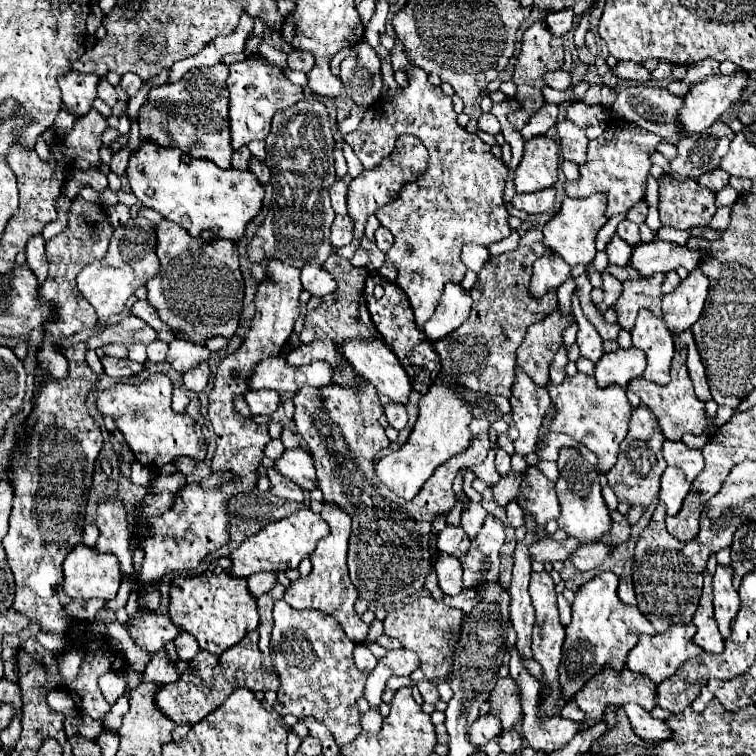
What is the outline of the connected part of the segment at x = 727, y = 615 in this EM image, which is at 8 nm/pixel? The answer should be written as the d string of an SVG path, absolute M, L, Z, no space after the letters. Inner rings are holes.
M718 564L714 574L714 612L724 640L730 638L730 624L736 618L738 610L740 598L732 586L732 568Z

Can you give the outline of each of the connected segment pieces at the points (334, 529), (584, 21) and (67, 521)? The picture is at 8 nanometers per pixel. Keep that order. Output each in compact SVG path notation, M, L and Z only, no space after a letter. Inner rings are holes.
M324 502L322 518L330 524L330 536L326 536L322 542L318 542L318 550L310 556L310 560L312 560L310 576L292 582L292 586L284 594L284 600L296 610L314 608L314 610L320 610L324 614L330 614L342 626L346 636L358 644L364 640L364 636L368 632L368 624L364 624L360 620L360 616L354 612L354 602L358 600L358 592L354 590L354 586L348 578L348 568L346 568L346 552L348 552L348 538L350 538L350 516L342 514L342 510L338 510L338 506L330 506L328 502Z
M593 5L588 7L588 9L583 14L579 25L575 28L575 33L574 33L575 43L584 43L585 35L589 31L590 14L594 10L594 8L595 7Z
M78 342L76 346L62 348L62 354L68 360L68 376L64 380L52 380L40 384L38 394L34 396L34 408L24 420L24 428L16 432L16 446L12 450L10 468L8 468L8 482L14 488L14 508L10 516L10 530L2 538L2 546L6 550L8 566L14 574L16 584L16 598L14 598L14 610L26 614L30 620L38 620L42 624L42 632L60 634L64 636L70 624L70 618L60 606L56 596L56 586L62 584L62 562L70 550L74 550L76 544L82 540L84 530L84 518L86 508L82 508L82 502L88 502L88 492L92 486L94 476L94 464L96 458L104 446L104 438L100 432L100 426L90 416L86 408L88 392L98 382L98 376L90 370L86 364L86 342Z

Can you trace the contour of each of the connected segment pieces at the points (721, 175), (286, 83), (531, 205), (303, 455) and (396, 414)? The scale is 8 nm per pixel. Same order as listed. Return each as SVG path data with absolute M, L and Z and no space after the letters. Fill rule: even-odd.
M716 168L716 170L708 172L708 174L704 174L702 178L698 178L698 182L702 186L710 188L712 192L720 192L728 184L728 180L730 180L730 174L726 174L722 168Z
M250 56L244 62L232 64L228 76L228 90L230 90L230 132L234 150L250 144L252 140L264 140L270 132L272 116L278 110L290 108L292 104L304 98L304 88L294 86L276 64L264 60L262 56Z
M546 188L540 192L532 192L532 194L516 194L512 198L512 206L528 214L544 214L552 208L554 196L556 196L554 188Z
M294 448L286 450L282 458L276 462L276 470L302 486L304 490L314 490L318 486L316 480L316 470L314 470L314 460L308 450L304 448Z
M388 404L388 406L384 408L384 414L386 414L386 418L388 418L388 422L390 422L390 426L392 426L394 430L402 430L402 428L406 428L408 412L406 412L404 406Z

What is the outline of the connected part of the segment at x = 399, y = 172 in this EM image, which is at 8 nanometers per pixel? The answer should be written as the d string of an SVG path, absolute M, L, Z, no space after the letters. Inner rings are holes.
M401 135L397 141L395 150L390 158L386 158L382 164L378 164L372 170L364 170L360 176L356 176L350 184L348 184L348 216L354 222L354 240L350 246L338 248L336 254L344 256L344 258L352 258L354 252L360 246L360 240L364 236L364 226L370 214L374 214L380 206L388 204L390 200L394 200L398 196L398 192L402 190L402 186L416 182L418 176L422 176L428 168L428 151L426 146L416 137L411 135Z

